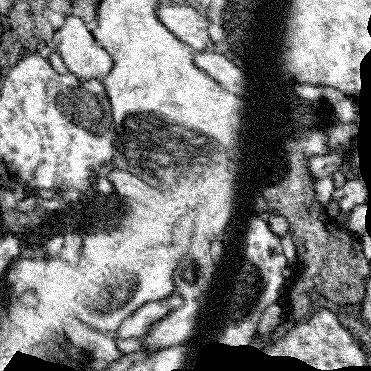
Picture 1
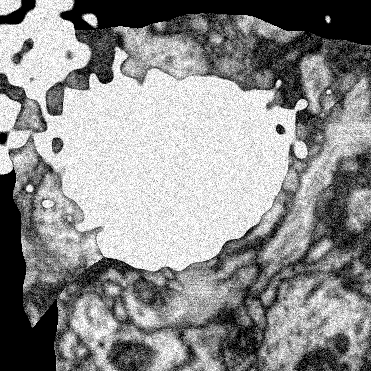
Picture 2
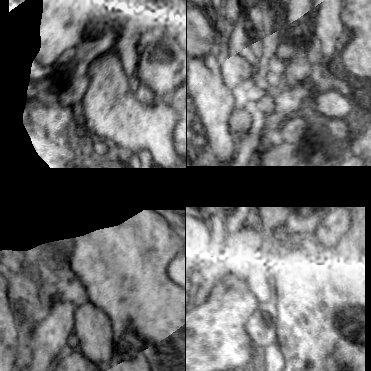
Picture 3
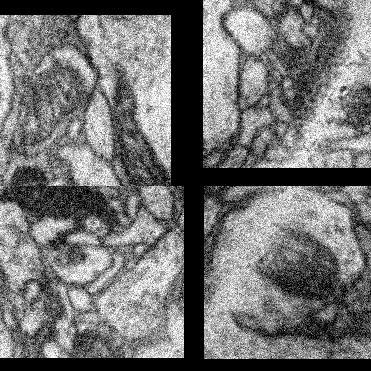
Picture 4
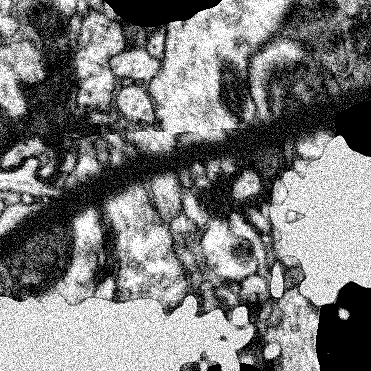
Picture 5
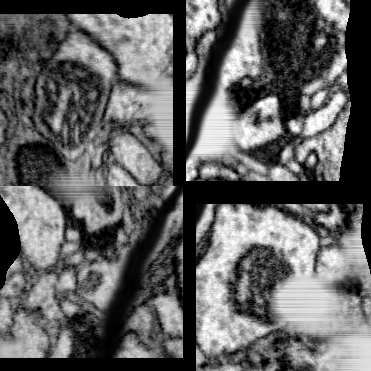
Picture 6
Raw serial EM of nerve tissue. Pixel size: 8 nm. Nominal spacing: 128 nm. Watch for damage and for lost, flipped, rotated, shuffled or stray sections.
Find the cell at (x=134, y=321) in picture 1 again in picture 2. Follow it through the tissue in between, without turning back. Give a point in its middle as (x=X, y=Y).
(x=205, y=340)

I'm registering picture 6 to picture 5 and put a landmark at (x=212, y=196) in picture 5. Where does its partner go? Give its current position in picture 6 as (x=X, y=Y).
(x=119, y=220)

